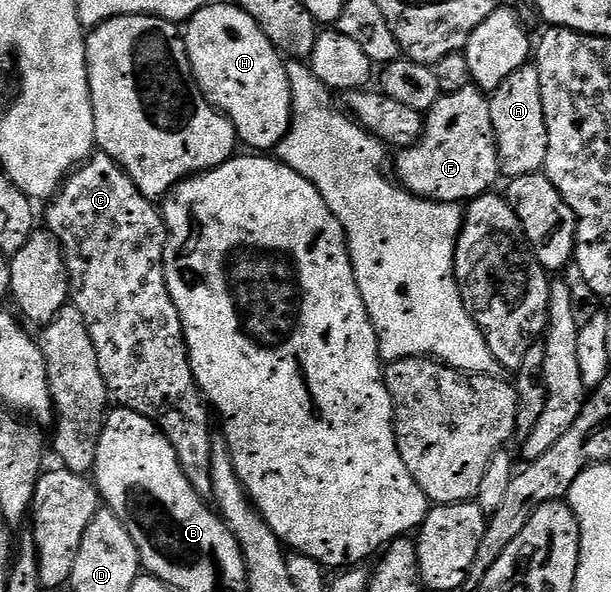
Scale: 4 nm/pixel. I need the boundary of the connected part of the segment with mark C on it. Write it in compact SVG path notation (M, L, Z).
M101 150L95 151L85 164L78 165L66 177L48 207L45 227L62 243L66 270L70 274L70 300L73 308L84 314L106 389L119 405L147 416L158 427L176 450L176 458L188 482L192 482L201 496L209 497L212 490L212 446L216 439L215 433L210 433L212 412L192 374L180 314L176 310L176 302L172 302L172 294L168 294L166 271L162 268L162 256L166 252L166 222L161 211L155 201L140 194L130 175Z

